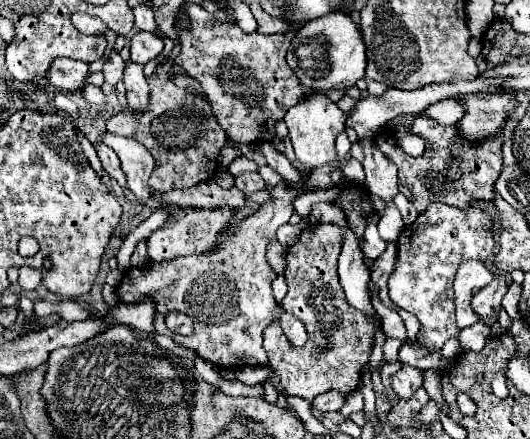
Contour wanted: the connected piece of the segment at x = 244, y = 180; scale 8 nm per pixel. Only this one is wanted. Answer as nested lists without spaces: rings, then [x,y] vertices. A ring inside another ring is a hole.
[[[242,173],[236,177],[236,187],[244,193],[256,193],[266,189],[266,183],[258,173]]]

